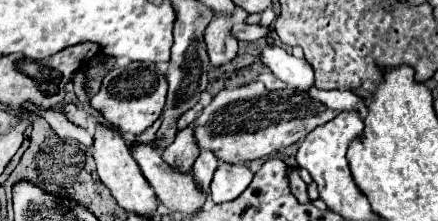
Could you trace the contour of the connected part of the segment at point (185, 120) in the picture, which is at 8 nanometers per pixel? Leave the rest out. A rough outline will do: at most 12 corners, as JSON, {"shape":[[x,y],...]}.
{"shape":[[202,104],[184,112],[178,120],[178,128],[190,126],[202,112]]}

